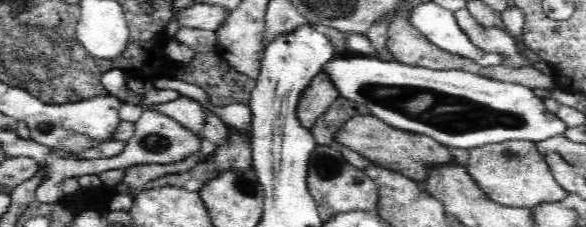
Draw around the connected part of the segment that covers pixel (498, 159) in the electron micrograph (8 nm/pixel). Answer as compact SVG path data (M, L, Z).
M512 140L490 143L468 150L467 172L493 202L510 207L540 206L543 203L561 202L569 192L563 189L551 173L535 142Z

